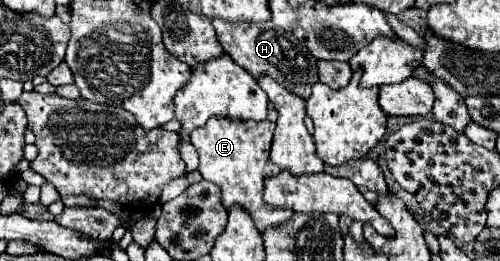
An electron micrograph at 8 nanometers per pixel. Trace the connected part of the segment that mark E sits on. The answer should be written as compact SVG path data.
M212 116L204 126L190 132L190 142L196 146L200 156L198 172L202 174L202 178L220 186L222 204L226 208L230 208L232 204L244 206L250 212L260 232L264 232L268 226L282 224L292 216L290 208L266 206L262 200L264 178L268 176L268 170L266 170L268 150L272 144L274 128L276 124L270 120L248 122L248 120L230 120L226 116Z

